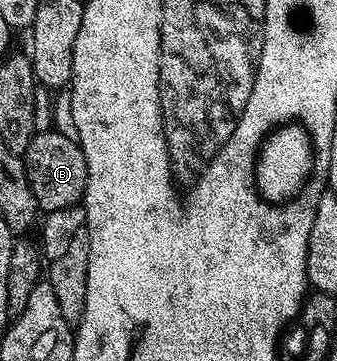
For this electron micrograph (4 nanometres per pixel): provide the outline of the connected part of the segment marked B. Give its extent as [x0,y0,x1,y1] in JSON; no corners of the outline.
[24,128,87,211]

